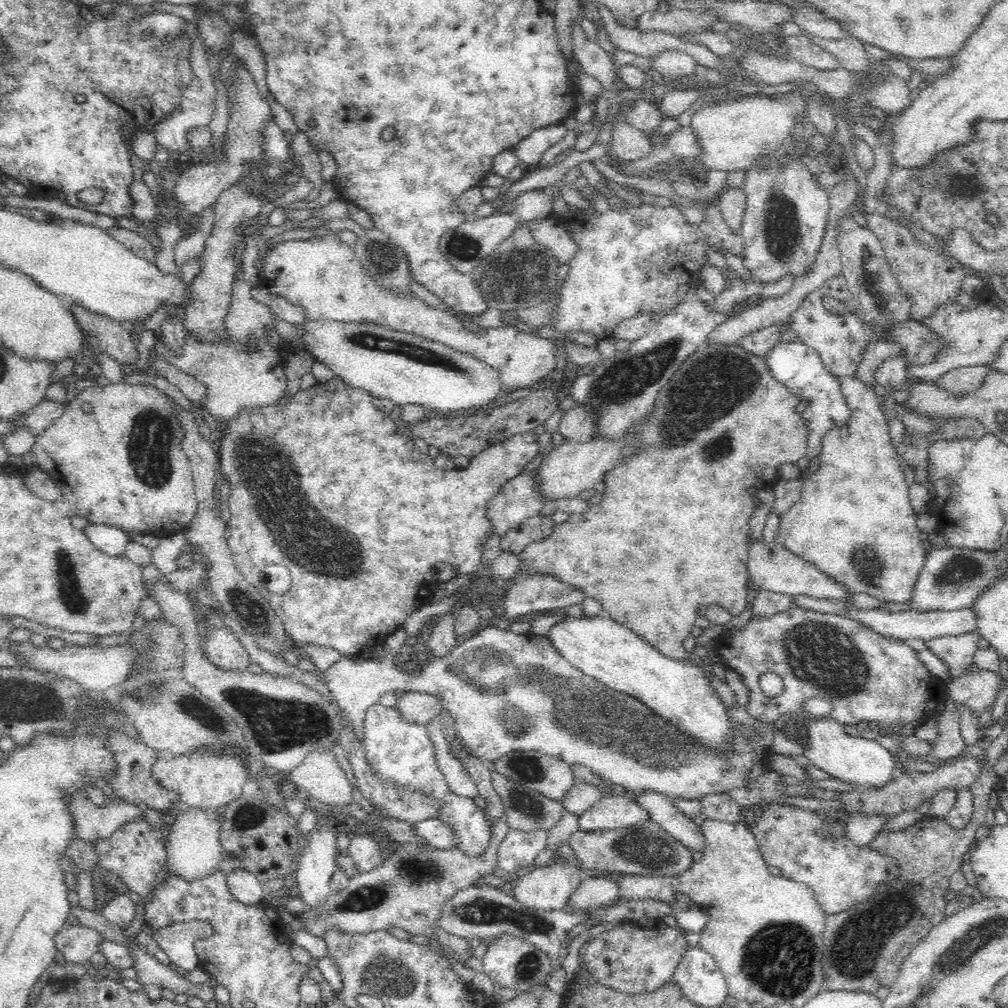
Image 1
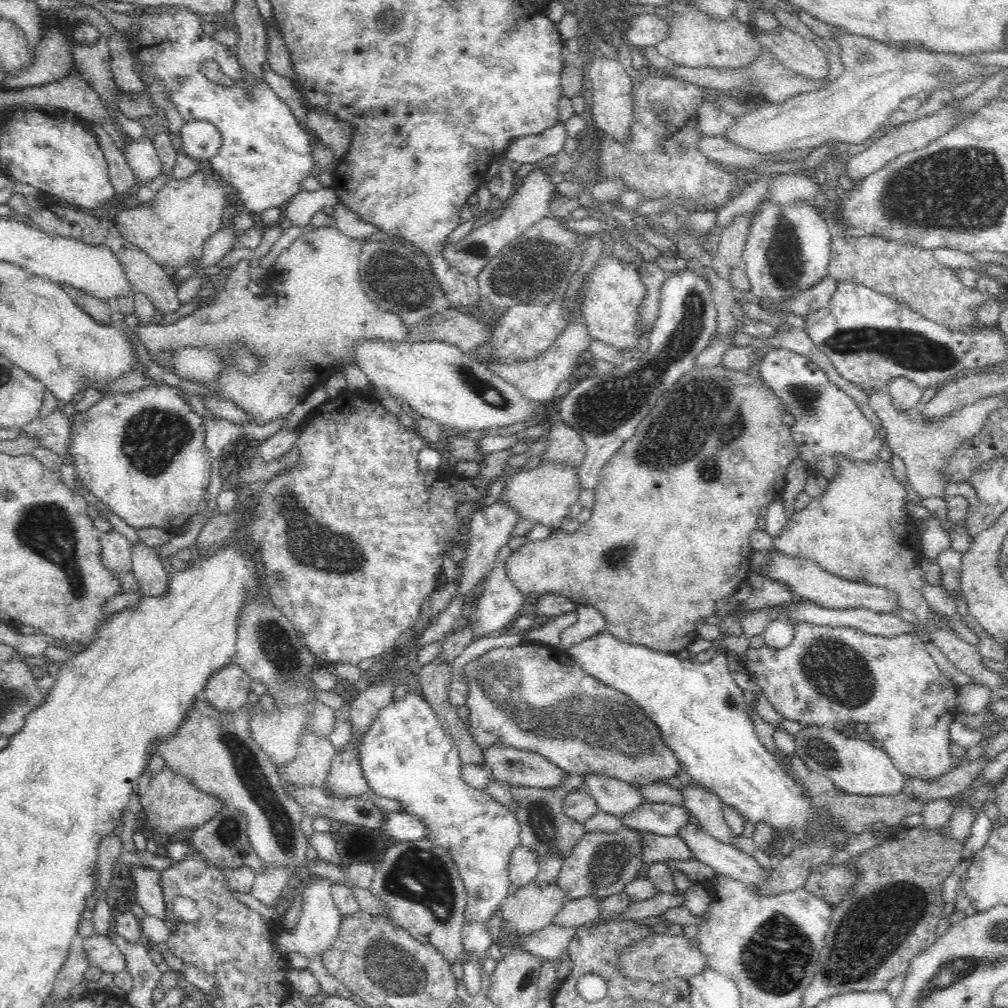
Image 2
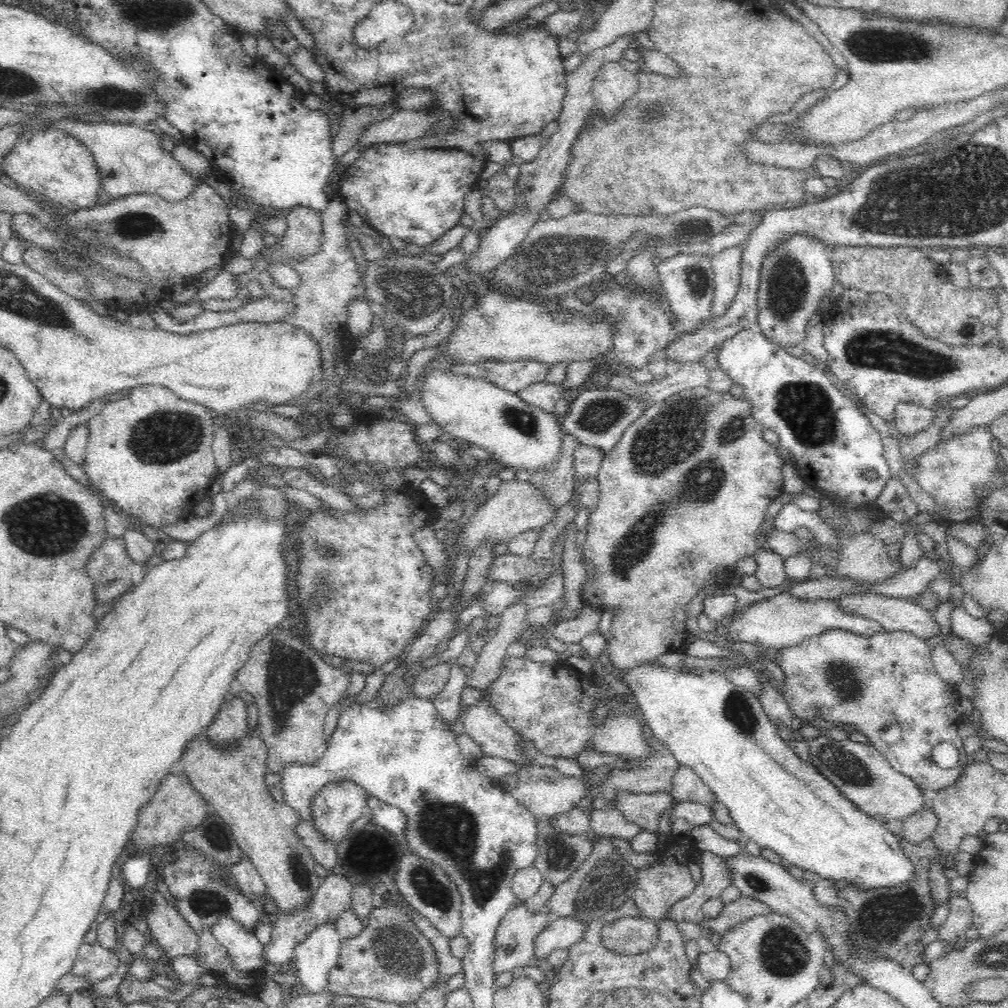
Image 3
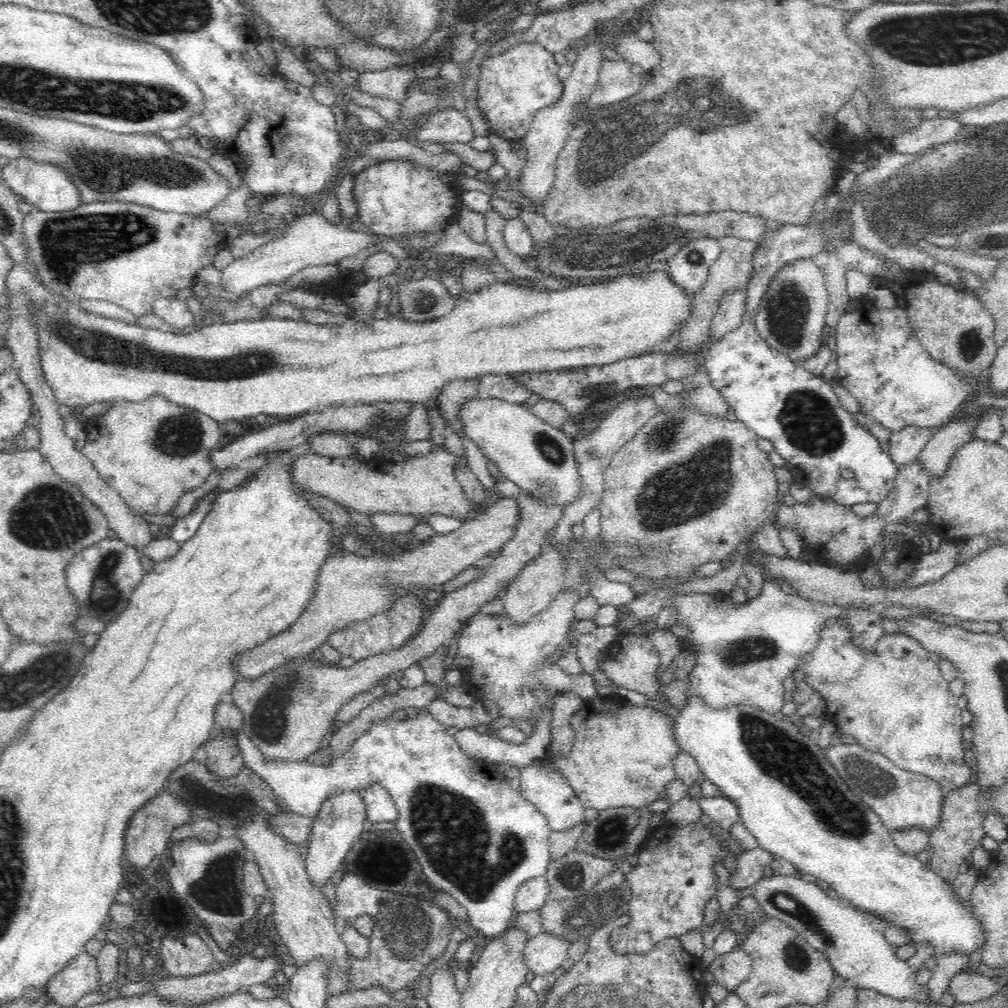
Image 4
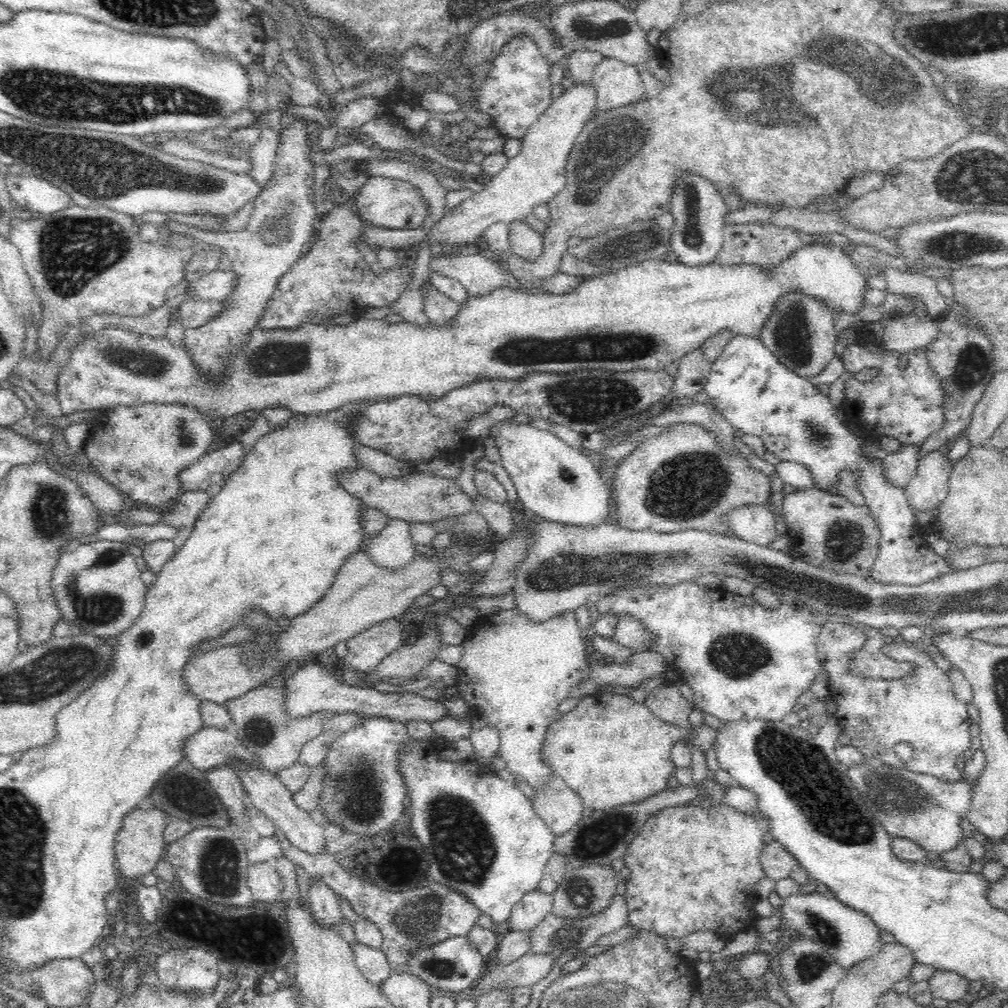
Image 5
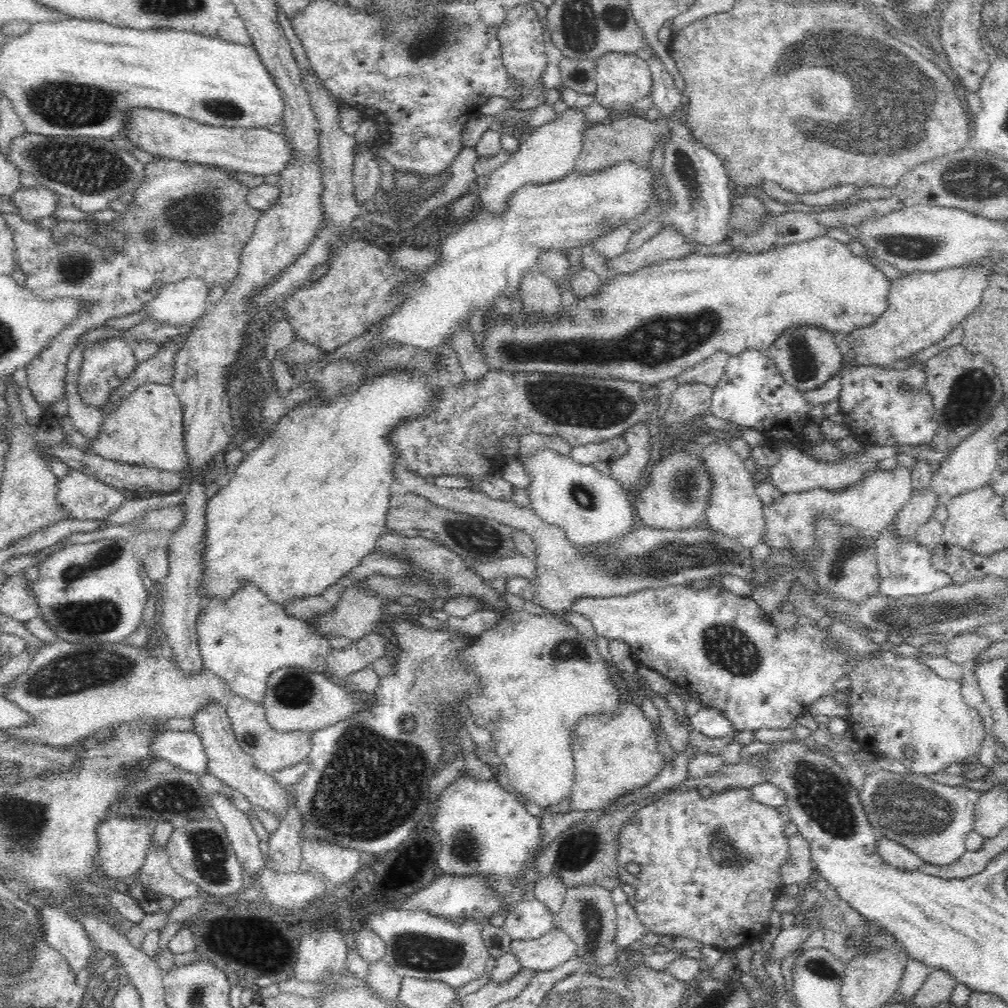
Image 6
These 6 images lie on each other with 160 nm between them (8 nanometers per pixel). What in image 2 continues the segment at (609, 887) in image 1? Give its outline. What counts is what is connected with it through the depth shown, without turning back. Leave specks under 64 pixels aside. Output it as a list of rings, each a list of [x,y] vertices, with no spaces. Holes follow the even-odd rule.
[[[588,894],[584,898],[572,898],[564,903],[562,910],[554,917],[553,924],[584,927],[598,918],[601,906],[602,901],[594,894]]]

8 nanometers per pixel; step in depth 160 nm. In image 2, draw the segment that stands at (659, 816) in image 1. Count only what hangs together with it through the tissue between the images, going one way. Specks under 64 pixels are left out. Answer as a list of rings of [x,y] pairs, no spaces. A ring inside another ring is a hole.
[[[689,822],[678,834],[694,853],[696,860],[711,866],[715,873],[758,887],[766,886],[772,871],[766,871],[756,858],[735,846],[720,842],[698,823]]]

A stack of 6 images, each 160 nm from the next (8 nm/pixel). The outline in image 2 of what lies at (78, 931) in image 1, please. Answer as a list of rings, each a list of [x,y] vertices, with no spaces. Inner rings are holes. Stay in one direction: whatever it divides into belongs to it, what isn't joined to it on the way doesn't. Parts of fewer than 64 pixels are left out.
[[[70,949],[68,960],[64,962],[64,966],[59,971],[49,998],[58,1001],[70,998],[72,988],[85,980],[83,976],[88,966],[90,966],[90,960],[87,954],[85,954],[85,950],[74,952]]]

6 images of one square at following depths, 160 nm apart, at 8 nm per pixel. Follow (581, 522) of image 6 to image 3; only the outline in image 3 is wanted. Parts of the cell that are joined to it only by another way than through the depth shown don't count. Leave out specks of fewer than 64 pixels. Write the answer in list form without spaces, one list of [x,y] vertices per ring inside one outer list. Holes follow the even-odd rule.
[[[449,368],[430,371],[427,379],[424,379],[424,375],[420,377],[423,382],[419,380],[414,386],[416,386],[416,390],[418,388],[421,391],[423,406],[432,420],[442,426],[448,438],[451,440],[460,439],[466,444],[480,446],[492,454],[492,460],[498,462],[502,467],[513,468],[515,472],[529,470],[530,473],[534,473],[542,468],[545,472],[554,470],[564,434],[557,415],[548,414],[541,408],[526,404],[516,394],[512,394],[487,380],[449,372]]]

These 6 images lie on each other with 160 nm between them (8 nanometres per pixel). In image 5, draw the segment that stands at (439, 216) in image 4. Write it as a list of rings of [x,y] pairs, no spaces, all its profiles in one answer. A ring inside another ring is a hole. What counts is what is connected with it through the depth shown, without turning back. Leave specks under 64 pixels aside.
[[[382,176],[370,177],[359,191],[355,211],[366,225],[389,229],[418,229],[428,216],[427,203],[412,183]]]

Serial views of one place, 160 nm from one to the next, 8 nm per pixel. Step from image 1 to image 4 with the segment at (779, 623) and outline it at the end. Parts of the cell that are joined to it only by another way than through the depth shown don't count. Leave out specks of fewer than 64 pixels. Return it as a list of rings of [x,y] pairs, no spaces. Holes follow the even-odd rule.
[[[845,617],[839,620],[830,619],[825,622],[825,626],[821,630],[819,644],[800,660],[799,669],[803,671],[803,675],[806,675],[805,680],[808,686],[812,686],[812,688],[814,688],[815,691],[818,691],[826,701],[827,710],[825,717],[830,718],[838,725],[838,735],[850,735],[856,739],[856,743],[862,746],[862,748],[869,750],[870,752],[879,752],[880,754],[883,754],[898,768],[926,775],[929,779],[936,780],[937,783],[940,783],[940,787],[942,787],[945,792],[956,790],[956,788],[960,788],[970,783],[974,764],[967,763],[966,760],[964,760],[964,751],[967,746],[962,735],[962,729],[965,726],[962,726],[961,710],[957,707],[958,697],[954,696],[948,688],[950,682],[942,677],[937,659],[916,640],[913,640],[908,635],[902,635],[901,633],[885,634],[885,636],[881,637],[875,650],[872,653],[868,653],[868,651],[864,651],[862,648],[855,646],[854,637],[851,635],[851,628]]]

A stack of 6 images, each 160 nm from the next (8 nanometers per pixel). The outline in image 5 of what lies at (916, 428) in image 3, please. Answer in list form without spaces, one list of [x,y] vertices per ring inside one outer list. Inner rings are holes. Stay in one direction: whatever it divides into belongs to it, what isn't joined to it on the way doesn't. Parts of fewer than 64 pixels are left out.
[[[903,446],[895,453],[887,453],[883,458],[883,473],[886,480],[894,486],[905,488],[917,472],[919,446]]]

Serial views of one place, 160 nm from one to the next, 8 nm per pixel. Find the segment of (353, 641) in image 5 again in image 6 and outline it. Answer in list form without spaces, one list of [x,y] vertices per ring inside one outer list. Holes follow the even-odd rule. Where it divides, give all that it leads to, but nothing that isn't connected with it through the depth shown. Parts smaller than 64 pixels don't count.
[[[374,630],[366,634],[356,645],[332,649],[327,657],[327,670],[340,680],[371,668],[375,661],[387,657],[386,647],[390,642],[380,632]]]

